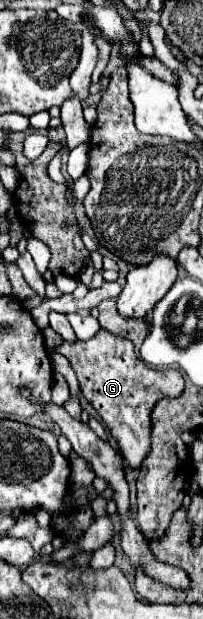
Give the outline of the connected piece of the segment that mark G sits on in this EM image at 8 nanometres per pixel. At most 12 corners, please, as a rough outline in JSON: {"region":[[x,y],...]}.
{"region":[[109,330],[63,342],[83,396],[131,468],[149,412],[183,376],[155,370]]}

